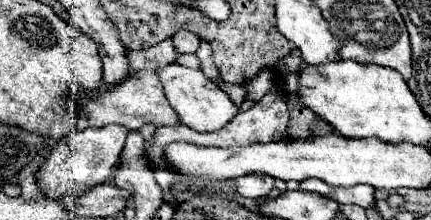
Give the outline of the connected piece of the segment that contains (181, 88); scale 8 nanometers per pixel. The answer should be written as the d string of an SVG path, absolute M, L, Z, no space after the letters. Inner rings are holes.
M170 64L162 70L158 70L158 74L160 74L162 86L164 86L166 98L172 104L172 108L178 112L180 122L186 124L192 130L196 130L196 132L220 130L238 114L238 108L230 100L230 96L226 92L222 92L214 82L210 82L202 74L202 70L192 70L192 68L186 68L186 66Z

